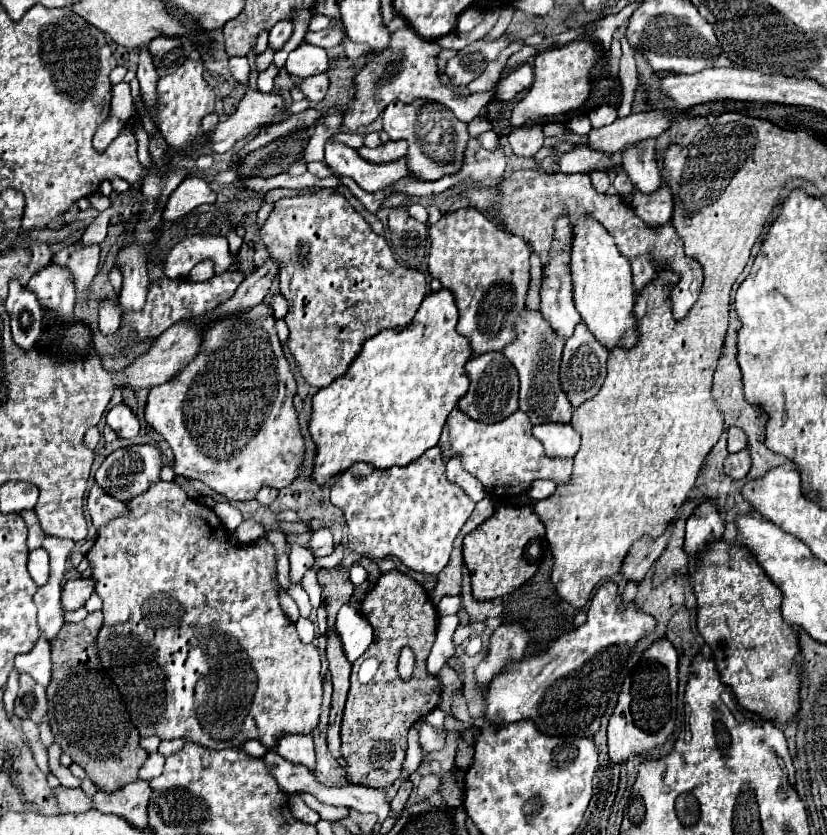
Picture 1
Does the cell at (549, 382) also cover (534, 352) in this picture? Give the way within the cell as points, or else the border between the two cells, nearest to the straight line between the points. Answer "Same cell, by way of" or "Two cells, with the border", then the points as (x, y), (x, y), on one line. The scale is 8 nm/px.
Same cell, by way of (540, 368)

